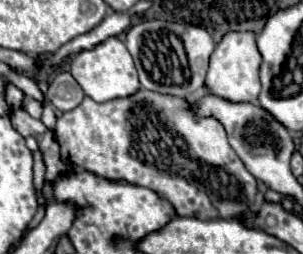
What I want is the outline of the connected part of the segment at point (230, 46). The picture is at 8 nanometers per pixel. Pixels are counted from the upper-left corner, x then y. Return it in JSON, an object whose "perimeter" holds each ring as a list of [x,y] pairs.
{"perimeter":[[[227,33],[211,55],[205,87],[209,89],[209,93],[233,103],[257,103],[257,97],[261,93],[259,65],[261,65],[261,55],[255,47],[255,35],[253,33]]]}

